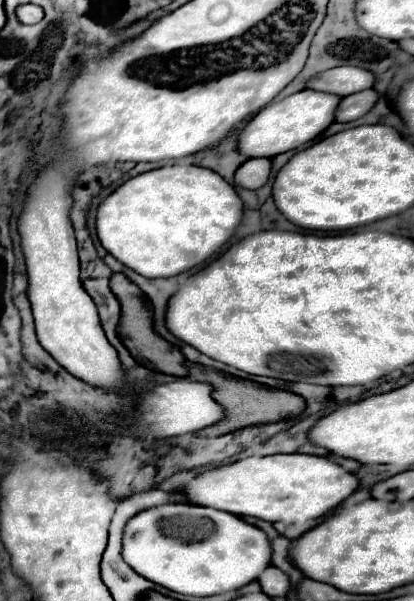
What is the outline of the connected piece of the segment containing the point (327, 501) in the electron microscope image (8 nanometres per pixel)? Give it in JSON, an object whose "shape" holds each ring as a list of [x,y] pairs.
{"shape":[[[267,455],[245,457],[235,463],[209,469],[191,479],[183,493],[195,505],[229,511],[241,517],[257,517],[269,523],[299,523],[317,519],[335,509],[357,489],[357,477],[337,463],[315,455]]]}

